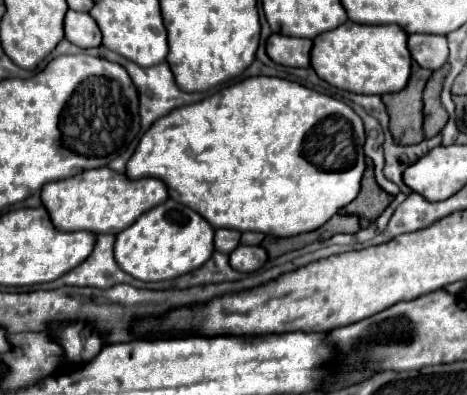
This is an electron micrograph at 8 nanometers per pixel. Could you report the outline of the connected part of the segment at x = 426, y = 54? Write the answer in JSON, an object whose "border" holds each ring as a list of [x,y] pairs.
{"border":[[[408,35],[412,59],[424,69],[438,69],[448,59],[448,41],[442,35]]]}

